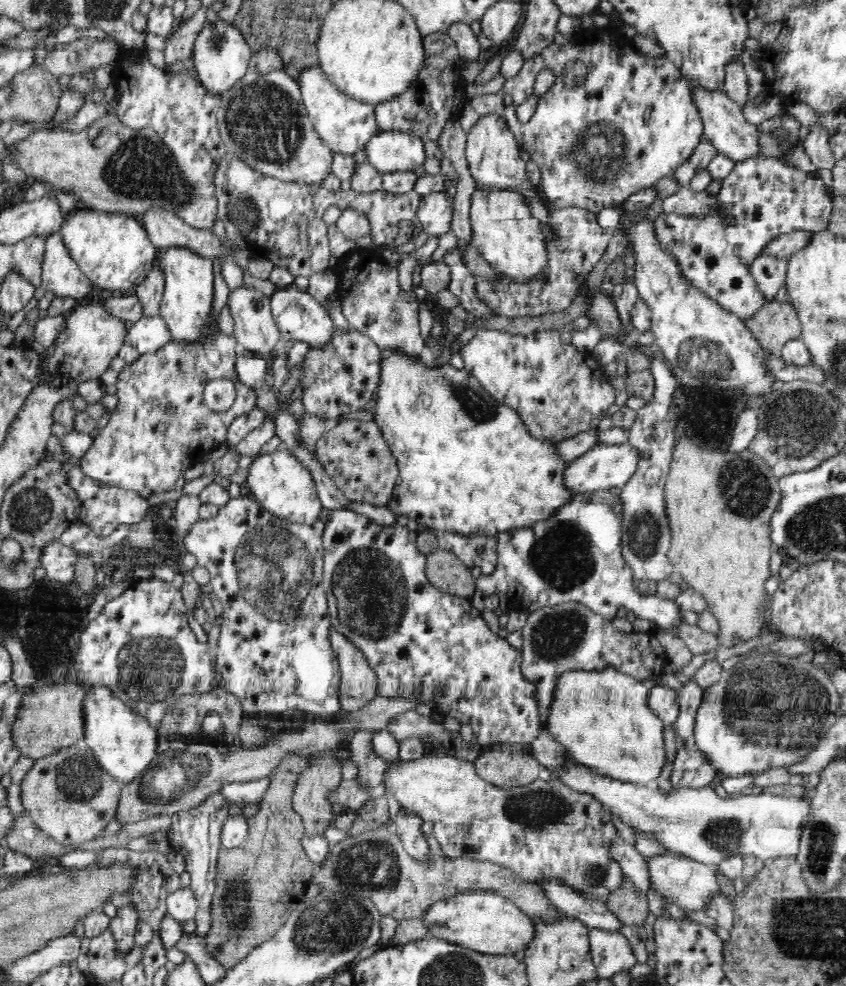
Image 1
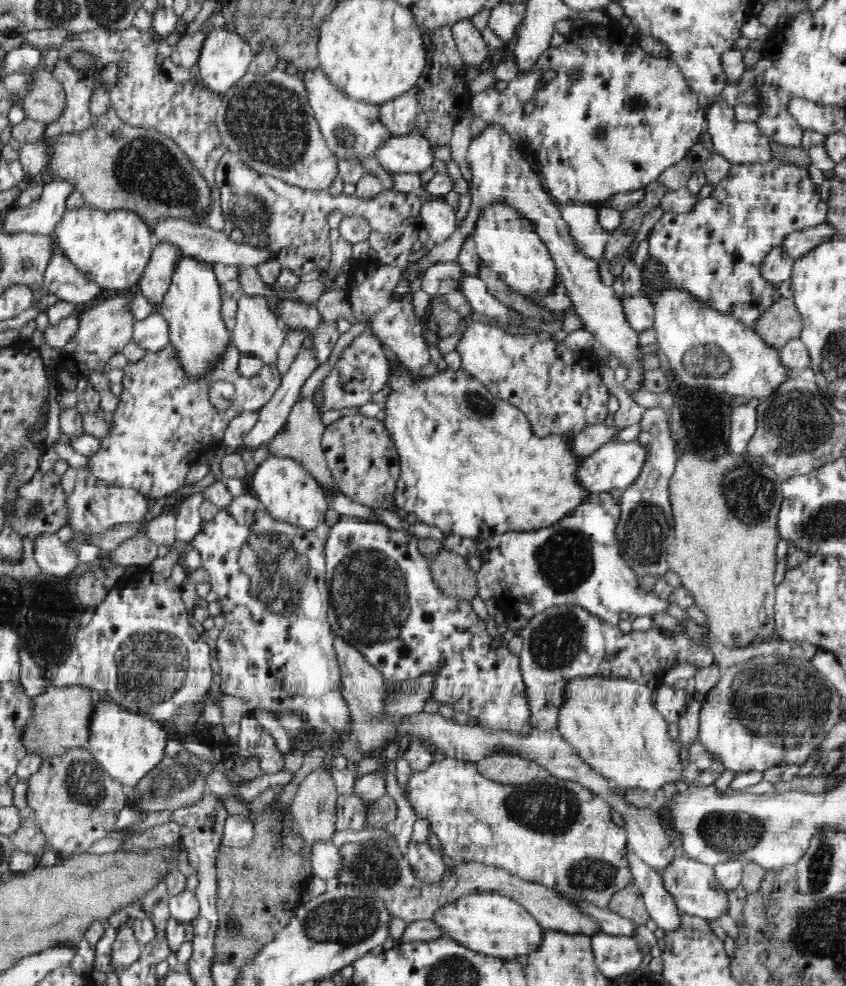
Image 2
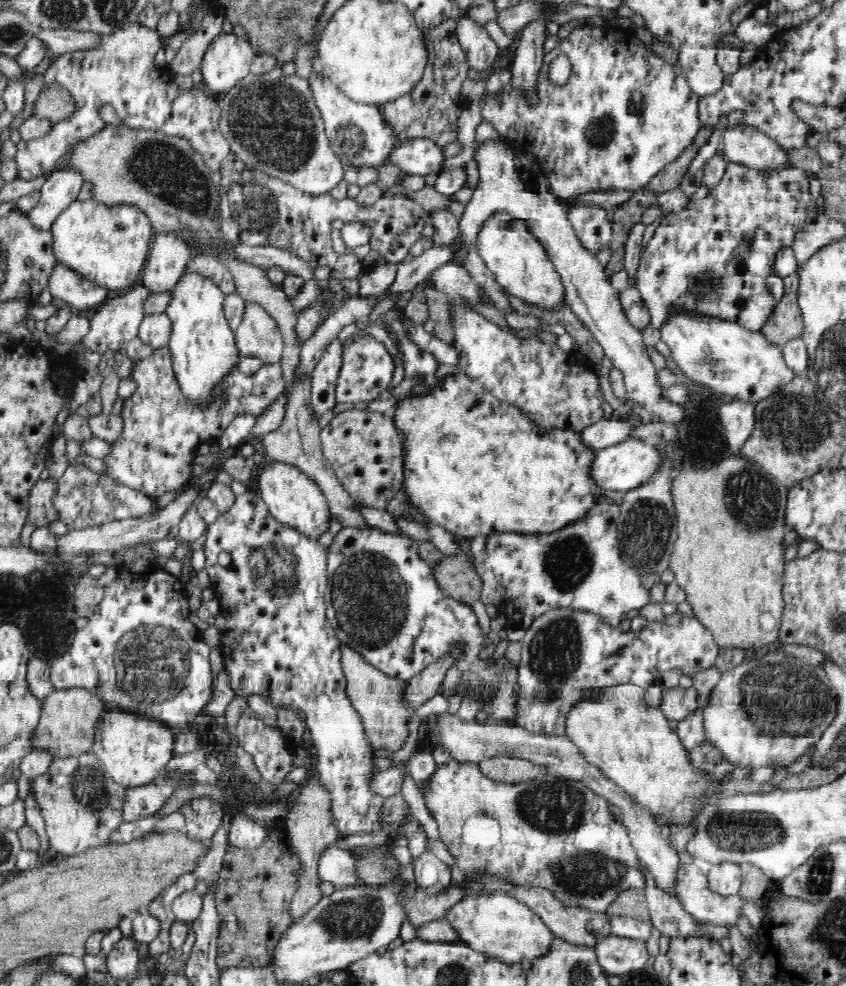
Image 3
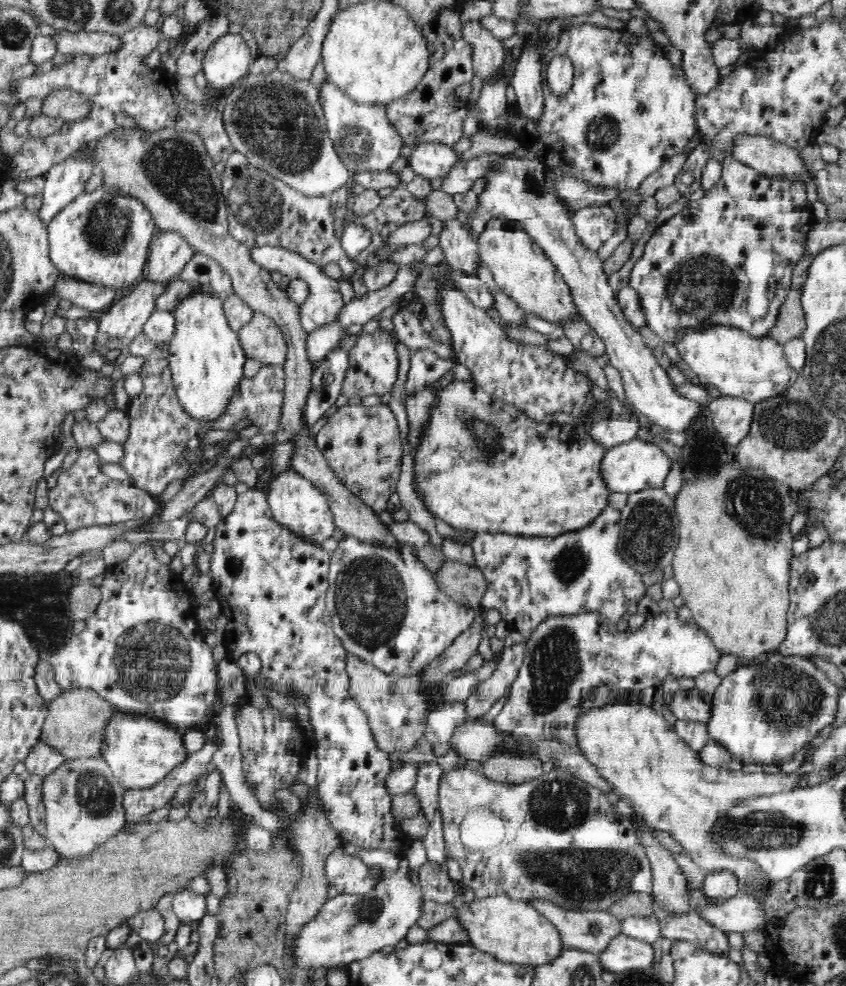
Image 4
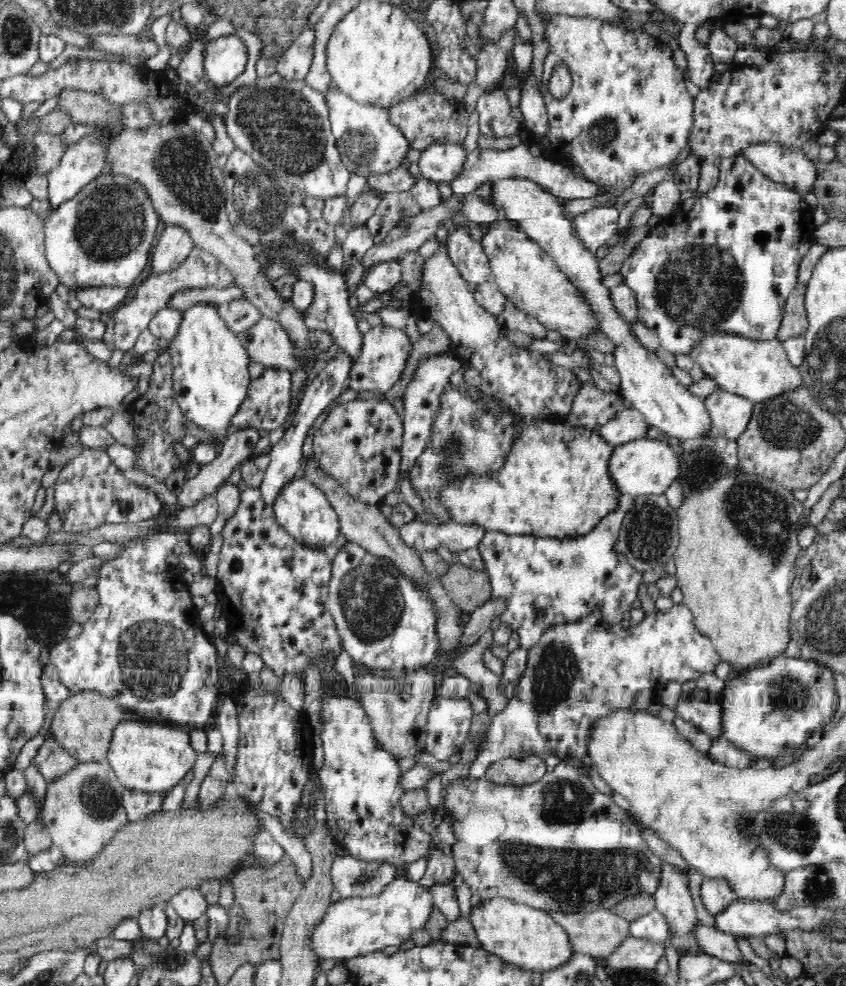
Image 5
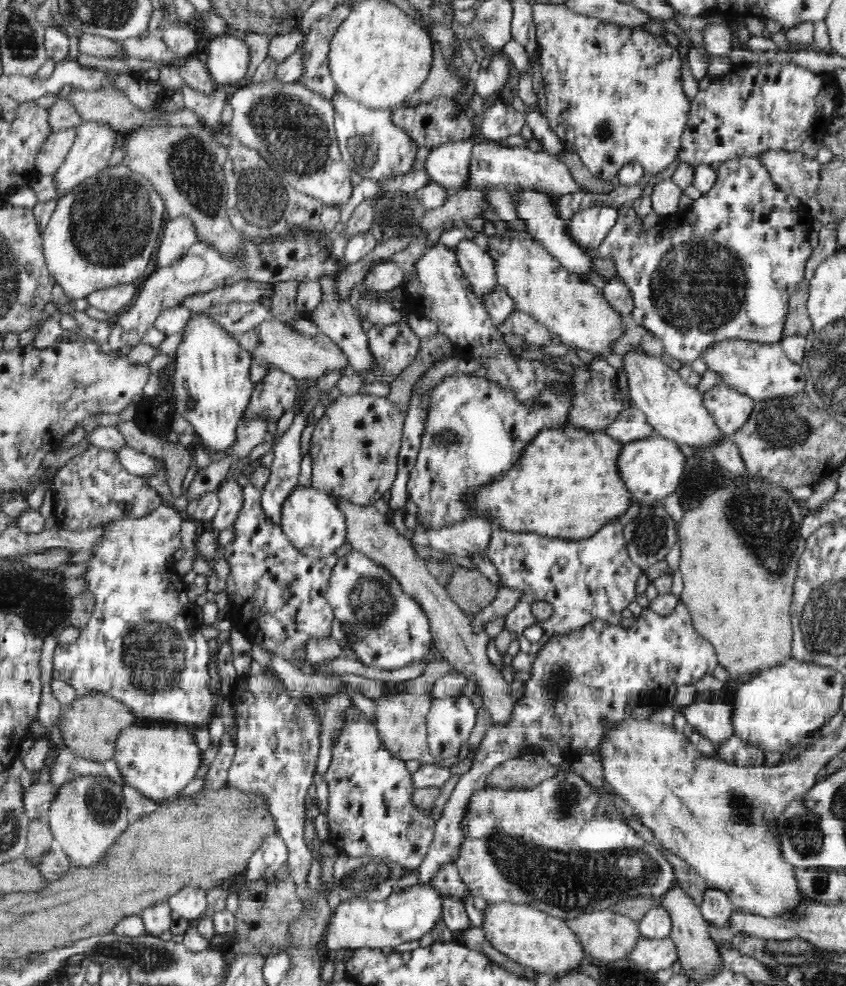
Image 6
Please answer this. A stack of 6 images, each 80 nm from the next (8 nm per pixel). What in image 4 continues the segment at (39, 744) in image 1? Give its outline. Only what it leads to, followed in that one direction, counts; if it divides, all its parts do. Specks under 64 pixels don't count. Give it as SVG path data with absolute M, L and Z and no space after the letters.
M68 689L60 694L43 724L40 743L58 748L67 759L88 759L102 757L106 728L119 712L112 703L92 689Z

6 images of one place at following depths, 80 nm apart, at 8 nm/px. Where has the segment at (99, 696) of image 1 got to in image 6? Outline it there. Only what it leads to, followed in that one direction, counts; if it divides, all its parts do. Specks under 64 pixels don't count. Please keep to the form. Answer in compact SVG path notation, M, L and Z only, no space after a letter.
M134 725L120 734L114 760L122 769L124 784L136 787L137 792L150 800L161 804L176 799L196 778L202 764L202 750L196 743L193 728Z

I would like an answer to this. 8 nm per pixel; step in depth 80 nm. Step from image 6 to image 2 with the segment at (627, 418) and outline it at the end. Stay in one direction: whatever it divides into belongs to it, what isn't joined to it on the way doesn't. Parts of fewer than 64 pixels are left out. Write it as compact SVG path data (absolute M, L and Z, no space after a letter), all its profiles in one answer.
M601 422L586 426L584 430L572 437L572 450L579 457L592 455L598 448L613 441L618 430L618 425L614 423Z

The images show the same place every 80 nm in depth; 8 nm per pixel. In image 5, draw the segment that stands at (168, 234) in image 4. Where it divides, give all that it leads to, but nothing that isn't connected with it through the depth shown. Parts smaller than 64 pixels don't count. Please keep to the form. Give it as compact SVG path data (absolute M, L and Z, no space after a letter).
M184 225L162 226L152 252L152 272L159 273L176 268L187 260L194 246L192 235Z

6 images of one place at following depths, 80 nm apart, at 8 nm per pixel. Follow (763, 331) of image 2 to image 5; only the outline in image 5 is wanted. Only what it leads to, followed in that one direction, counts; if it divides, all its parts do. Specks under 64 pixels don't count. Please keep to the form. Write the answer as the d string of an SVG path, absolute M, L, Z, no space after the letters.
M808 280L798 282L795 290L788 296L782 324L778 330L778 339L782 343L794 334L804 334L808 328L805 292L808 292Z

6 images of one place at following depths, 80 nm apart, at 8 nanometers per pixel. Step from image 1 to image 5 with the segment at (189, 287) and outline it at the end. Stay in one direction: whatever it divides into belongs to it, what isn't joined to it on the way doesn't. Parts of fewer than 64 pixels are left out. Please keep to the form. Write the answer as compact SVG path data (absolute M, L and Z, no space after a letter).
M198 304L184 311L184 320L180 324L178 334L170 342L168 353L171 356L173 368L173 391L183 418L194 422L198 428L202 428L212 438L208 442L217 447L222 446L228 438L228 428L233 425L232 418L236 416L242 402L246 400L248 386L253 381L248 370L252 361L248 351L238 335L225 326L225 322L217 313L217 307Z

